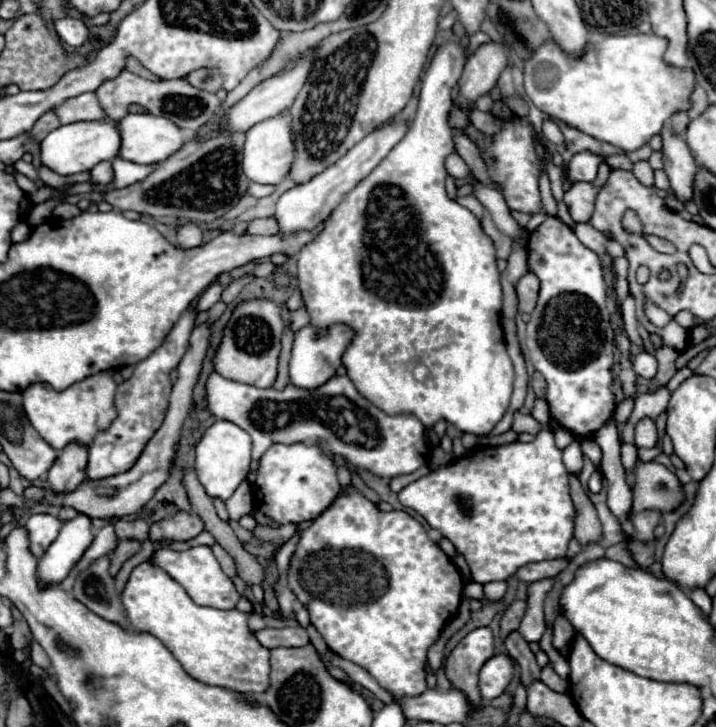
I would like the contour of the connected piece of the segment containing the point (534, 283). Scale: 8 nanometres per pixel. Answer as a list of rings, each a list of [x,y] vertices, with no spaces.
[[[533,273],[523,275],[517,283],[517,295],[519,295],[519,311],[531,313],[539,297],[539,279]]]

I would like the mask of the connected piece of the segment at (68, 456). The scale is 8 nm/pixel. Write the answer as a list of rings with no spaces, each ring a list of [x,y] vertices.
[[[71,441],[59,451],[53,467],[47,473],[47,481],[53,491],[73,491],[85,479],[87,469],[87,445]]]

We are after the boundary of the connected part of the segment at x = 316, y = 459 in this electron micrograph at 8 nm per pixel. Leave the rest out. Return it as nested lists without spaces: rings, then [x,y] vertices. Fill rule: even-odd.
[[[305,443],[273,445],[261,459],[259,475],[253,487],[257,509],[261,509],[267,517],[275,519],[279,525],[315,519],[339,495],[339,481],[333,459],[323,455],[321,447],[311,447]]]

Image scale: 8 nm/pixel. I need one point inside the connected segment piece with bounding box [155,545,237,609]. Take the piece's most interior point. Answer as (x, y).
(196, 570)

